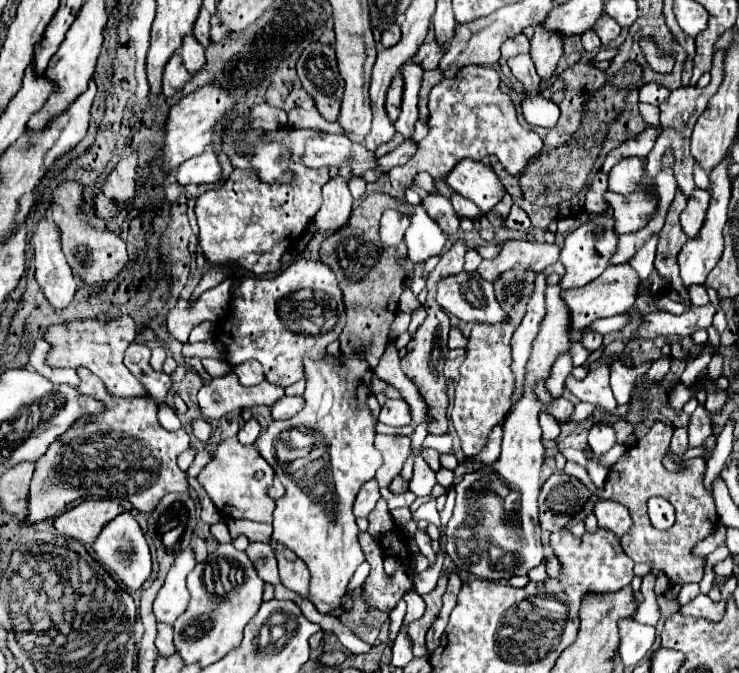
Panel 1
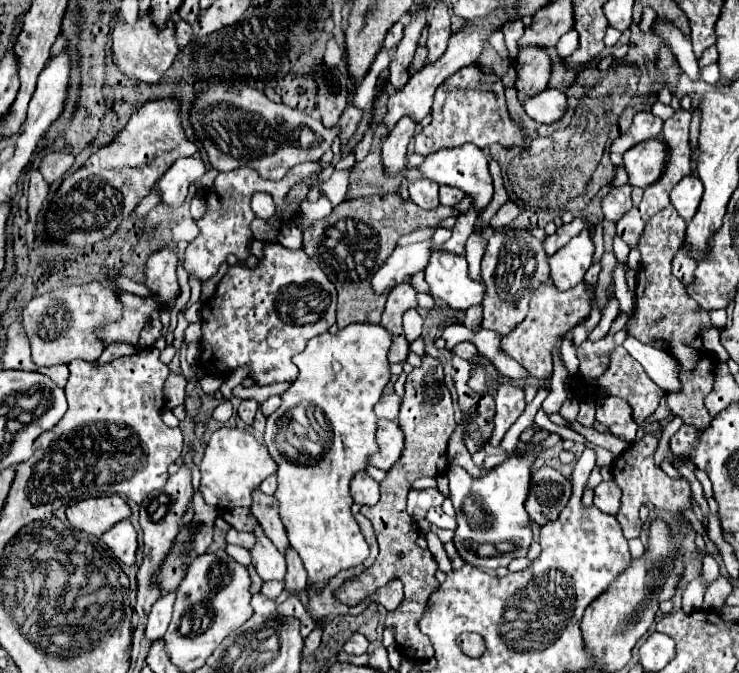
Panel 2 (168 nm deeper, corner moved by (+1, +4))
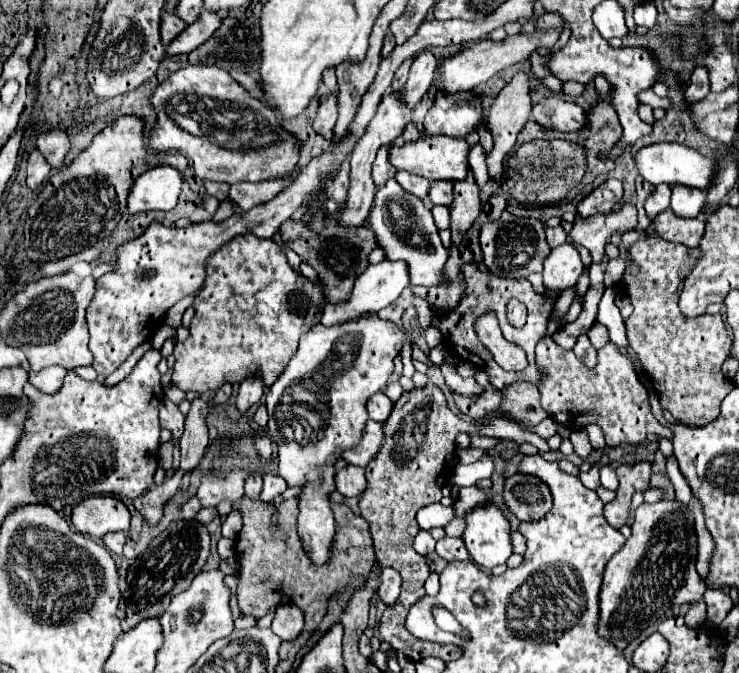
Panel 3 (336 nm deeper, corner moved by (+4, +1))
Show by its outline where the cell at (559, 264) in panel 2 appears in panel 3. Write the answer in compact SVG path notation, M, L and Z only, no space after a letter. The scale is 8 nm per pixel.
M563 243L551 251L543 263L543 283L549 291L565 291L573 287L583 273L579 251L571 243Z

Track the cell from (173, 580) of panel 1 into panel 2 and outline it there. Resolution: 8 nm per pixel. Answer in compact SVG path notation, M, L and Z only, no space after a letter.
M170 592L168 596L162 596L154 602L150 614L148 614L148 624L144 630L144 636L154 644L156 640L162 640L162 636L166 634L168 622L172 618L172 606L174 606L176 594Z

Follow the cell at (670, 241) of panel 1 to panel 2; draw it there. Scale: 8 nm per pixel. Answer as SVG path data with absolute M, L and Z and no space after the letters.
M674 206L664 208L652 220L646 222L640 234L640 280L636 288L636 308L628 320L628 334L648 346L662 346L678 364L680 370L680 392L668 392L666 404L674 416L680 416L684 424L692 424L698 430L710 426L712 418L704 406L704 398L714 388L714 366L716 360L702 344L702 334L710 328L718 328L710 322L710 314L702 310L684 290L684 284L672 274L672 258L684 242L686 222L676 214Z

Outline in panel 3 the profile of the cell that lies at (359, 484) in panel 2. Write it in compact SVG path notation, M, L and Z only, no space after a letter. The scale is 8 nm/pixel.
M349 465L347 469L337 471L335 485L337 485L337 491L345 497L361 497L361 493L365 493L365 489L367 489L365 469Z

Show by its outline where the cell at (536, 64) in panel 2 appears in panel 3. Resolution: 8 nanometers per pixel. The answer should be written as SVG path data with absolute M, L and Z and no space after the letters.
M519 71L511 83L507 83L503 87L503 91L495 97L491 109L489 109L489 119L487 119L487 127L491 129L491 135L493 135L493 151L491 155L487 157L487 167L489 167L489 175L493 179L501 179L501 173L503 173L503 159L505 155L513 149L515 145L515 139L517 139L517 133L525 127L525 123L529 121L529 115L531 115L531 109L533 109L533 103L531 103L531 87L529 87L529 75L525 71Z

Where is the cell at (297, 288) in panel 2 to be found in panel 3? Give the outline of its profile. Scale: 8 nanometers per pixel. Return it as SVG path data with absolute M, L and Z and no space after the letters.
M253 233L237 235L207 261L203 291L193 301L195 317L191 321L191 333L183 343L177 343L173 351L177 359L171 377L173 383L183 391L207 393L209 389L217 391L225 381L243 383L247 377L259 377L265 387L271 387L283 375L287 363L297 351L299 337L321 321L323 305L325 285L315 285L297 273L271 239L259 239Z

